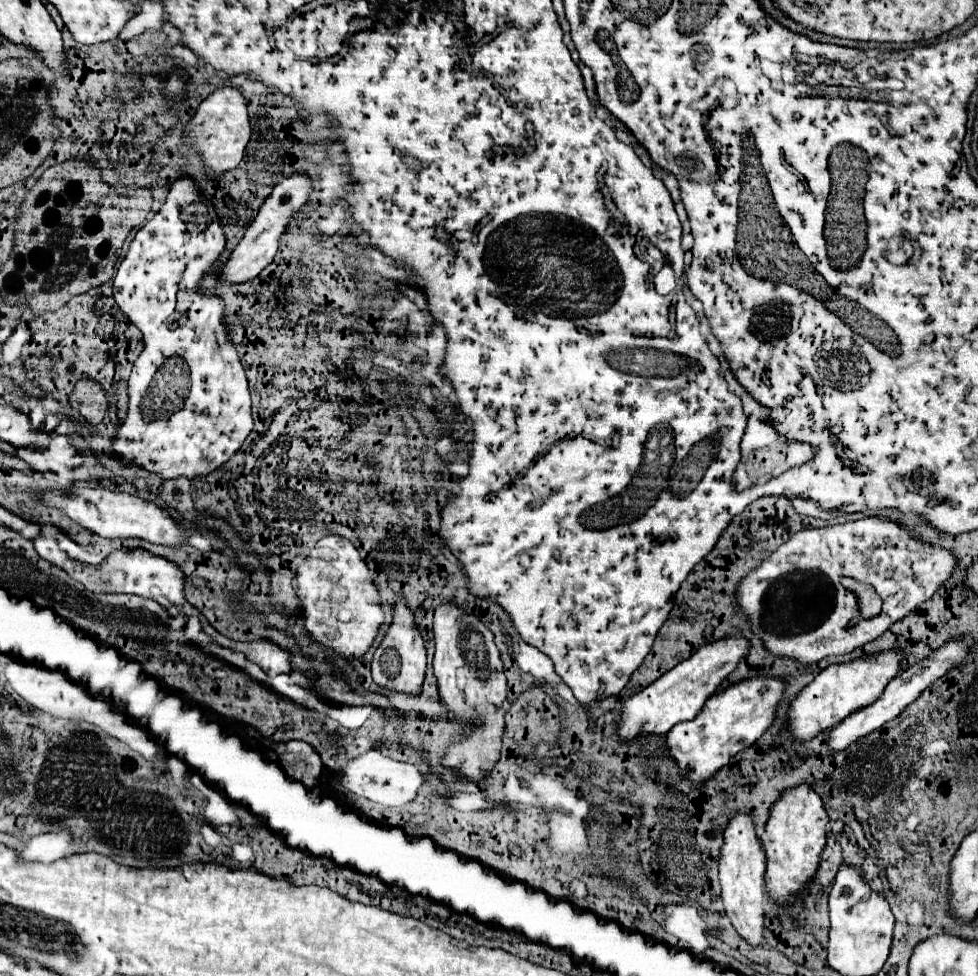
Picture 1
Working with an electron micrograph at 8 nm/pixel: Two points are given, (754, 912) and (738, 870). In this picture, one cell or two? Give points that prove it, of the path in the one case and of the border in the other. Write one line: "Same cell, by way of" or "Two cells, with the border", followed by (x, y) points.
Same cell, by way of (753, 890)

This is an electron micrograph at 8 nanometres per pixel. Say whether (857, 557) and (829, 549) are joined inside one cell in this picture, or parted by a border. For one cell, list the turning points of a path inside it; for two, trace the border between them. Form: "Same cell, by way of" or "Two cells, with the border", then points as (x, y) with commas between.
Same cell, by way of (842, 557)

